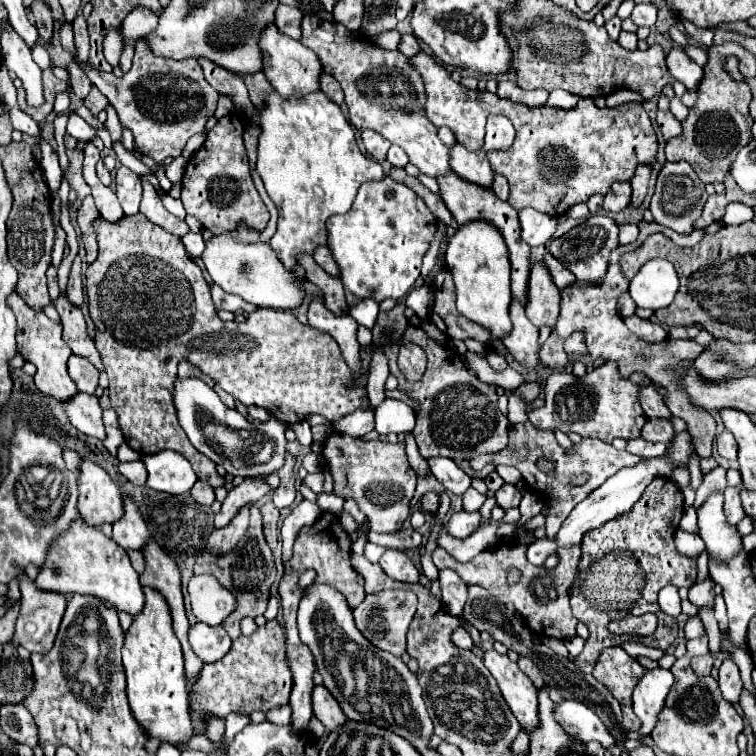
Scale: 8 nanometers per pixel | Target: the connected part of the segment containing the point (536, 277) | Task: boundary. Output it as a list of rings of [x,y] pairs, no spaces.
[[[535,262],[531,268],[529,278],[529,304],[525,306],[525,312],[529,320],[535,326],[543,324],[555,324],[559,316],[559,304],[561,304],[561,292],[555,286],[545,262]]]

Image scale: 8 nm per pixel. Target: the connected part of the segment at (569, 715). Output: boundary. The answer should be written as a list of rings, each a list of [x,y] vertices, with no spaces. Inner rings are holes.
[[[565,700],[557,704],[553,716],[557,724],[565,728],[565,732],[579,738],[581,742],[597,740],[603,748],[615,746],[615,738],[609,734],[607,726],[597,718],[597,714],[589,706],[577,700]]]

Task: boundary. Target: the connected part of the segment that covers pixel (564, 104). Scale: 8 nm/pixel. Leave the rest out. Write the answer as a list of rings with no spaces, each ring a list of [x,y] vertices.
[[[553,90],[549,94],[549,100],[545,102],[545,106],[549,106],[549,108],[575,108],[577,102],[579,102],[577,96],[563,92],[563,90]]]

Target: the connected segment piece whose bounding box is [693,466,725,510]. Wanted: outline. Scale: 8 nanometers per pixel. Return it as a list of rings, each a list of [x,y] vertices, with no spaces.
[[[715,468],[709,474],[703,476],[703,484],[697,490],[697,498],[695,498],[695,508],[699,510],[703,506],[703,502],[713,494],[713,492],[723,492],[725,490],[725,468]]]

